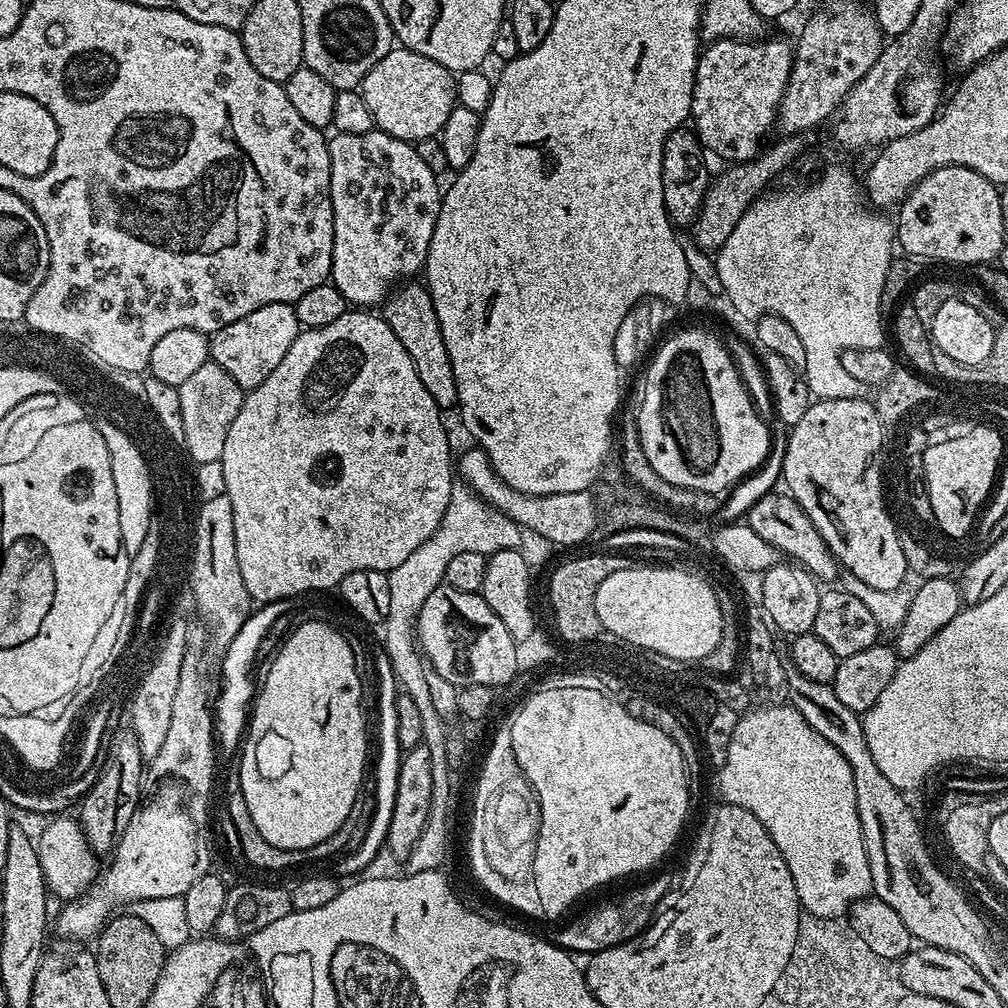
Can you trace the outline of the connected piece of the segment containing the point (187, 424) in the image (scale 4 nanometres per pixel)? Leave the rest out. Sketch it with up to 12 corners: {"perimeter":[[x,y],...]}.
{"perimeter":[[211,362],[178,385],[194,463],[222,458],[245,389]]}

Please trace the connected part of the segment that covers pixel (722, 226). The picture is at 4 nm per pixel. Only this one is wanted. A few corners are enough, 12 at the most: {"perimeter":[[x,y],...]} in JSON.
{"perimeter":[[787,133],[708,187],[693,243],[719,251],[742,214],[817,142]]}

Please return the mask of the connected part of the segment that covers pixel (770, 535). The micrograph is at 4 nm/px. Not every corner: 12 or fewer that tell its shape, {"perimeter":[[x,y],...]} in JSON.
{"perimeter":[[768,492],[746,523],[762,543],[835,585],[840,561],[793,496]]}

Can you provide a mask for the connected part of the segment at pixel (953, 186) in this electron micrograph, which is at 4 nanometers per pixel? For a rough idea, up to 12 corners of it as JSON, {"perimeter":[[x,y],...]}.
{"perimeter":[[936,168],[899,205],[896,240],[921,261],[993,263],[1001,189]]}

